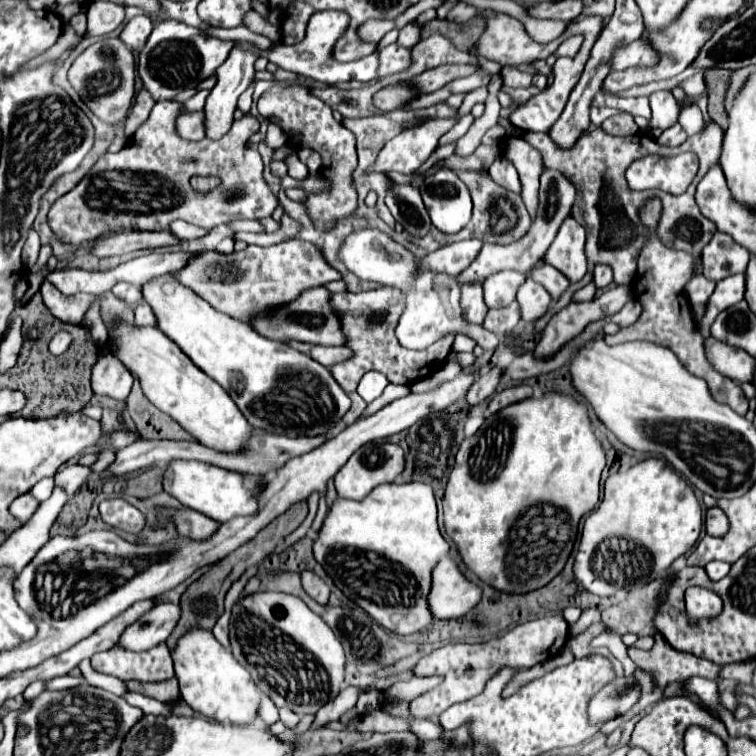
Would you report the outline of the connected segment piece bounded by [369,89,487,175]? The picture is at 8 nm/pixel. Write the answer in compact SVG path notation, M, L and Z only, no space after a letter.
M475 89L475 91L471 91L467 97L465 97L465 101L463 101L463 105L457 109L457 113L453 115L453 117L449 117L449 119L433 119L433 121L427 121L427 123L423 123L423 125L419 125L419 127L415 127L415 129L407 129L407 131L403 131L403 133L399 133L397 137L393 137L383 149L381 149L381 153L379 153L379 157L377 157L377 169L375 169L375 163L371 165L371 173L385 173L385 171L399 171L399 173L403 173L403 175L411 175L415 169L419 169L429 157L431 157L431 153L435 151L435 147L437 147L437 141L461 119L461 117L465 117L469 111L471 111L471 107L475 105L475 103L479 103L479 101L485 101L485 97L487 97L487 89Z

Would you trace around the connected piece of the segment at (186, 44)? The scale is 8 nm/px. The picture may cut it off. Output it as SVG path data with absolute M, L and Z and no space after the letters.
M161 21L159 25L155 25L147 45L143 47L143 53L139 53L137 71L153 99L171 99L181 89L193 89L203 79L215 75L217 67L227 59L229 51L229 41L207 37L199 29L179 21Z

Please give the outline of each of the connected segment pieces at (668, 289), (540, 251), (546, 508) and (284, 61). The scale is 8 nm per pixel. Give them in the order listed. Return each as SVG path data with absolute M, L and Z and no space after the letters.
M651 235L649 243L643 247L643 251L637 259L637 273L635 273L635 279L633 279L633 295L643 307L641 317L633 325L619 329L619 333L605 337L605 341L609 345L619 345L619 343L637 341L637 339L647 337L647 341L675 351L679 361L683 363L683 367L691 375L707 381L711 395L719 403L729 405L739 415L745 415L747 409L749 409L749 401L743 395L741 385L737 381L727 379L721 373L717 373L705 357L703 335L697 329L697 323L695 323L693 313L691 313L691 305L684 294L685 283L691 279L691 263L693 263L693 257L689 253L667 249L655 235Z
M543 169L537 219L533 221L533 225L531 225L531 229L527 231L527 235L521 237L519 241L511 243L511 245L491 245L491 243L485 243L483 249L479 251L479 257L477 257L463 273L457 275L459 285L471 283L471 281L483 283L487 277L491 277L491 273L497 273L497 271L503 271L503 269L511 269L511 271L519 271L519 273L531 271L533 265L535 265L535 263L545 255L545 251L549 249L551 241L553 241L555 235L557 235L559 225L563 223L563 219L569 217L573 199L575 199L575 185L573 185L569 179L565 179L559 171L555 171L555 169Z
M545 393L543 397L531 397L525 399L521 403L509 405L505 409L501 409L499 413L495 413L489 423L485 423L481 427L481 433L475 433L471 439L465 439L457 451L455 457L455 467L449 475L447 481L447 489L445 489L445 497L443 497L443 513L445 513L445 531L451 537L451 541L457 545L457 551L463 559L463 563L467 565L467 569L471 573L475 573L483 583L491 585L497 591L503 593L515 593L515 595L523 595L535 589L545 587L547 583L553 581L553 577L557 577L577 539L577 529L579 529L579 521L583 515L587 515L599 501L599 479L601 479L601 471L605 467L605 451L601 447L601 443L595 439L593 435L593 427L591 421L587 417L587 407L573 401L569 395L561 395L561 393Z
M321 11L321 13L315 13L309 21L309 27L307 27L307 37L297 43L297 45L283 45L283 43L273 43L271 49L263 51L259 47L255 47L253 43L247 43L247 41L241 41L237 45L251 45L251 49L255 49L255 53L259 53L259 57L265 57L267 61L275 63L277 67L285 69L285 71L293 71L297 75L303 75L303 77L309 77L313 81L319 81L319 83L327 83L327 85L335 85L335 83L345 83L345 81L373 81L375 79L375 71L377 71L377 55L367 55L367 57L361 57L359 61L351 61L351 63L339 63L339 61L333 61L331 57L331 47L335 45L335 41L343 35L343 31L347 29L349 25L349 16L341 11Z

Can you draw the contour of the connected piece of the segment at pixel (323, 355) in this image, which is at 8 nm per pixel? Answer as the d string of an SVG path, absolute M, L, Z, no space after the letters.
M315 345L311 349L311 357L325 367L337 365L339 361L347 361L349 355L351 355L351 351L347 347L319 347L319 345Z

